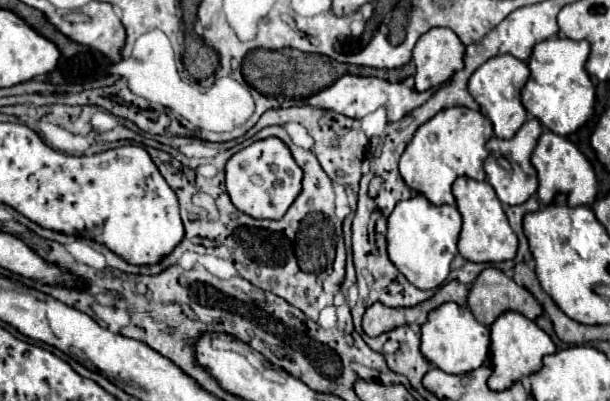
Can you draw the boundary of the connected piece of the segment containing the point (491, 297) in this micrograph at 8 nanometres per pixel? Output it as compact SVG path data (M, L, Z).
M486 268L482 270L482 274L476 278L476 282L470 288L470 296L468 296L468 306L472 310L472 314L476 316L476 320L480 320L480 324L490 326L500 314L512 310L512 312L520 312L522 316L536 320L544 314L542 306L538 304L538 300L522 286L518 286L512 278L508 278L502 270L498 268Z

